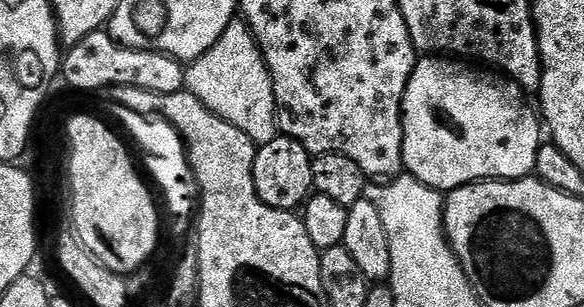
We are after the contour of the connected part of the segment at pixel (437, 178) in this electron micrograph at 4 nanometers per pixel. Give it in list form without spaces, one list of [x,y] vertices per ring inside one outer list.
[[[444,54],[421,55],[410,74],[404,95],[404,167],[407,175],[441,194],[485,180],[531,177],[542,143],[542,120],[537,109],[533,105],[532,109],[524,99],[524,89],[503,75],[469,66]]]

